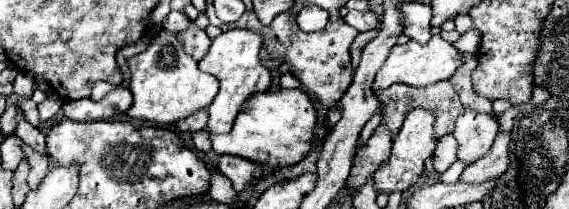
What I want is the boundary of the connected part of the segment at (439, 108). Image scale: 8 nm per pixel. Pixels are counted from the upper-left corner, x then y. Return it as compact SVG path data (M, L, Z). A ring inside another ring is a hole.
M439 81L439 83L433 83L433 85L427 85L427 87L411 87L411 85L403 85L403 83L395 83L387 89L379 89L375 91L375 97L379 99L381 105L385 105L385 127L391 131L392 140L395 139L399 131L401 131L401 125L407 117L407 113L415 107L423 107L423 109L429 109L435 113L435 123L433 123L433 133L435 133L435 139L441 139L449 133L455 131L455 121L457 117L463 115L463 105L457 97L457 93L453 93L453 85L449 85L449 81Z

